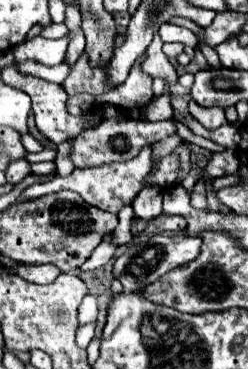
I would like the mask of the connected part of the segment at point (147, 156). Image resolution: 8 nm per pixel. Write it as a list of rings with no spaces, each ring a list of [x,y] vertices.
[[[144,147],[138,157],[126,161],[126,163],[106,163],[106,165],[98,165],[98,167],[90,167],[90,169],[84,169],[84,171],[74,171],[70,177],[54,177],[52,181],[48,183],[36,183],[32,187],[26,187],[18,201],[30,201],[30,199],[38,199],[38,197],[44,197],[44,195],[50,195],[50,193],[58,193],[62,189],[70,189],[70,191],[76,191],[80,193],[80,197],[94,205],[94,207],[100,207],[104,211],[112,211],[118,215],[118,211],[122,209],[124,203],[130,203],[138,191],[142,189],[142,179],[148,175],[152,167],[152,149],[150,147]]]

